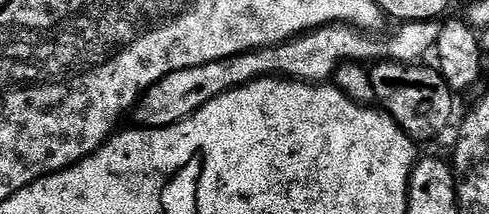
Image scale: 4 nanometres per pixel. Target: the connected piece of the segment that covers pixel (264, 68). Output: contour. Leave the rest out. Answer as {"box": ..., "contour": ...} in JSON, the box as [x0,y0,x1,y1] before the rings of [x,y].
{"box":[131,23,442,127],"contour":[[[334,23],[328,27],[320,27],[318,31],[306,31],[305,34],[279,43],[276,47],[260,47],[257,51],[244,51],[219,61],[211,61],[207,65],[195,65],[191,69],[179,69],[167,77],[163,77],[151,89],[141,95],[136,107],[131,112],[131,119],[137,127],[166,127],[175,125],[187,117],[191,117],[207,101],[215,101],[228,91],[253,83],[257,79],[284,77],[298,83],[324,84],[332,80],[336,71],[344,63],[368,64],[378,57],[395,63],[420,64],[425,54],[432,52],[437,45],[437,38],[442,24],[407,23],[398,26],[397,32],[386,43],[377,43],[378,36],[373,33],[358,31],[357,28],[344,23]]]}

